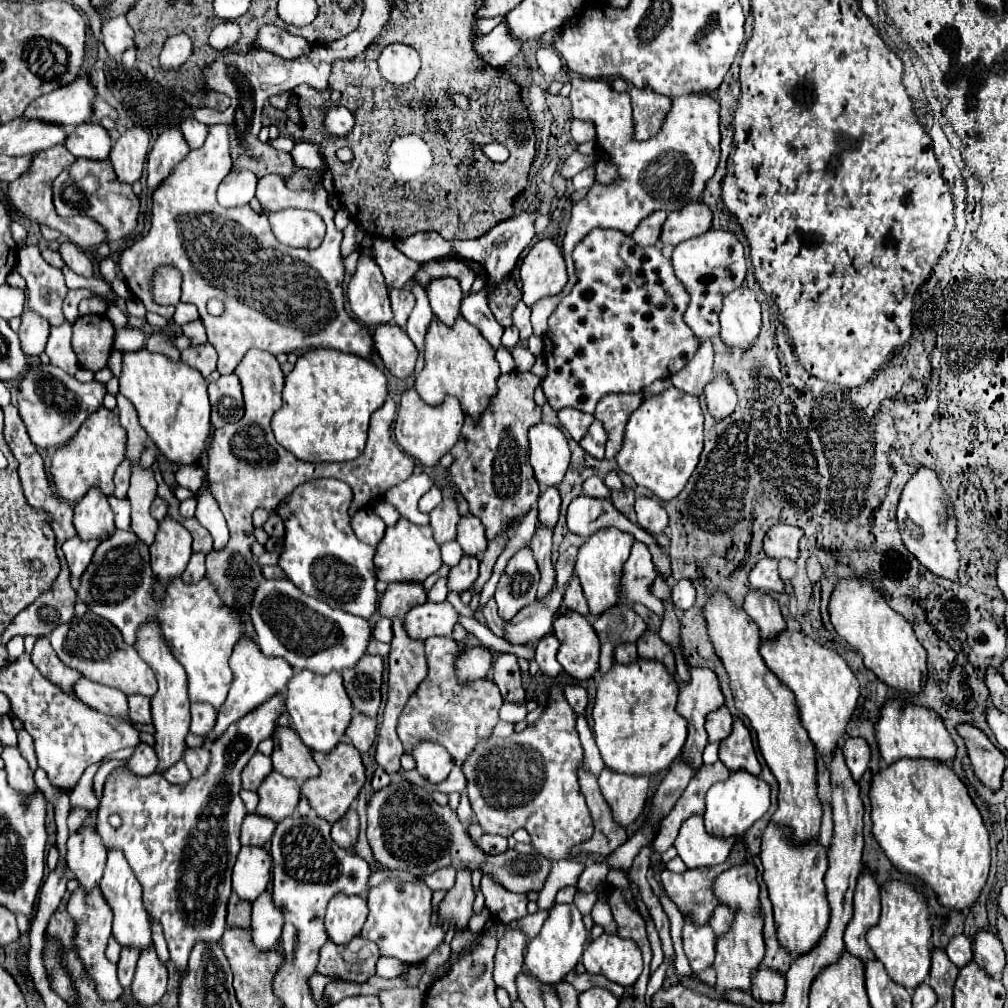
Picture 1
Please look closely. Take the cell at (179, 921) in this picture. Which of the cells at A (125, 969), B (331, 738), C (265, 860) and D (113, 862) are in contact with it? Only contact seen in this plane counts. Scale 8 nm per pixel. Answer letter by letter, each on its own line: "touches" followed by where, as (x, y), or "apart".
A: apart
B: touches (286, 699)
C: touches (232, 868)
D: touches (135, 878)

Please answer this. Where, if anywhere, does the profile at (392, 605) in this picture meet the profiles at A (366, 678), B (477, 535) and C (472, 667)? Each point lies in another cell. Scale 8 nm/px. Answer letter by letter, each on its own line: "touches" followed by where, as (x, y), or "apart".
A: apart
B: apart
C: apart

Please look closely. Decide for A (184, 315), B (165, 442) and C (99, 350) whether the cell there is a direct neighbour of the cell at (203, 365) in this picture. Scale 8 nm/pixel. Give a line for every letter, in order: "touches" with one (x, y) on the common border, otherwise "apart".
A: apart
B: touches (193, 368)
C: apart

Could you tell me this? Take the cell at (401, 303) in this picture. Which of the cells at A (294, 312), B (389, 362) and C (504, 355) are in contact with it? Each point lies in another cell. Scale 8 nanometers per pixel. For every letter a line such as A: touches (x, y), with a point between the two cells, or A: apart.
A: apart
B: touches (397, 325)
C: apart

